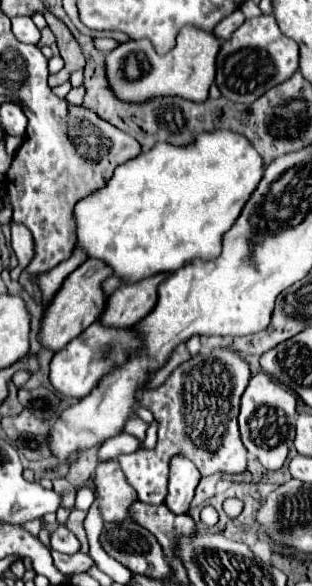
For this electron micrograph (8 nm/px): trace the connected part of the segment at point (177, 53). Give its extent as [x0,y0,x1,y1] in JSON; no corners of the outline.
[104,26,220,104]

